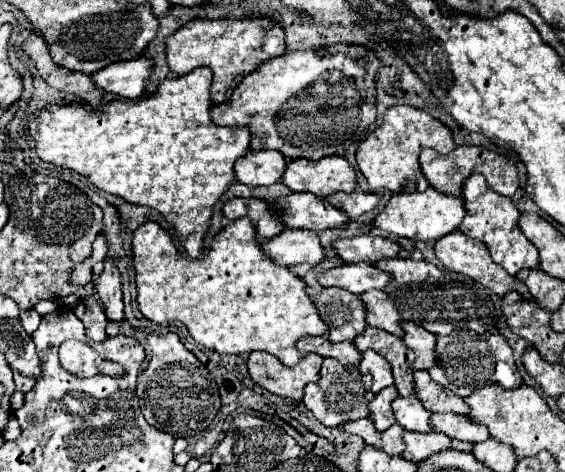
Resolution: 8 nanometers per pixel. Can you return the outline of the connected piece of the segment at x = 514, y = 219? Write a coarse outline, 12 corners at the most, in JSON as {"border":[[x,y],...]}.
{"border":[[480,173],[464,181],[458,229],[510,275],[538,267],[522,213]]}

